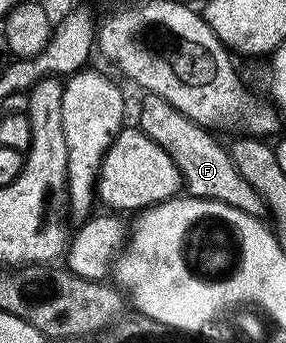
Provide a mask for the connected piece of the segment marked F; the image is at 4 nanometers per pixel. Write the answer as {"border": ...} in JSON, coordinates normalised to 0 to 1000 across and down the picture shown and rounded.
{"border":[[[514,277],[503,286],[500,309],[486,318],[483,373],[521,394],[521,405],[545,411],[619,475],[626,504],[640,513],[636,548],[664,571],[811,598],[909,638],[937,630],[920,571],[906,566],[899,545],[857,525],[843,499],[829,499],[804,443],[748,399],[755,391],[734,373],[664,353],[570,283]]]}

